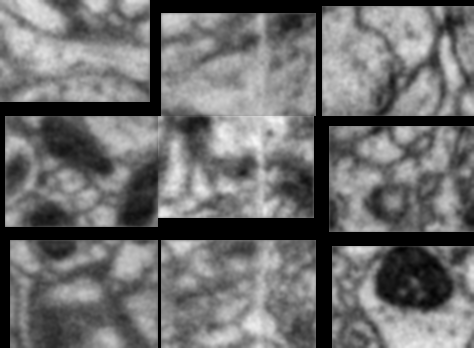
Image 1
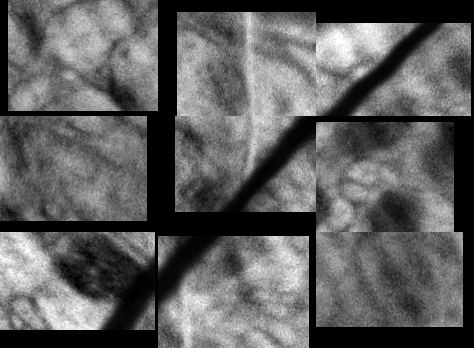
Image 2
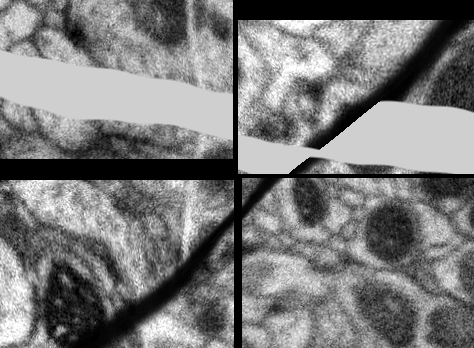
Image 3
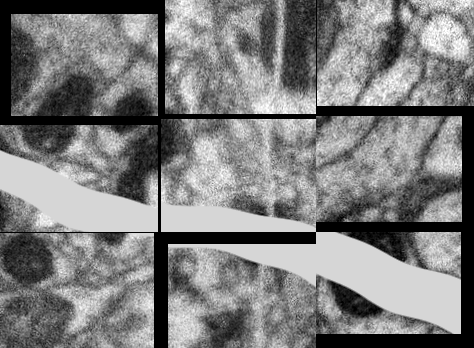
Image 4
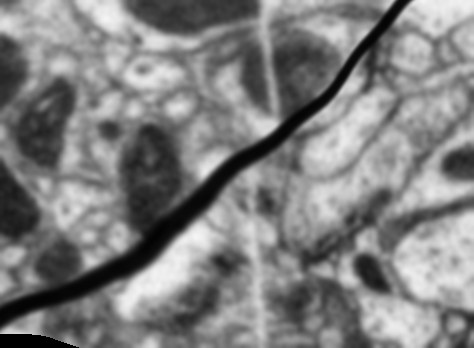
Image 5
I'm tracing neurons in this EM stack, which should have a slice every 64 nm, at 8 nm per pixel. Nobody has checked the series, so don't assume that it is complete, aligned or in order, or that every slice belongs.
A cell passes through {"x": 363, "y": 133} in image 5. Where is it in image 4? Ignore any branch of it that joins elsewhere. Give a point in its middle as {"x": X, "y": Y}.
{"x": 345, "y": 133}

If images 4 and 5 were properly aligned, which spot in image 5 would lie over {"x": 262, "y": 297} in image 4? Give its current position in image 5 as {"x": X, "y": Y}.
{"x": 255, "y": 241}

